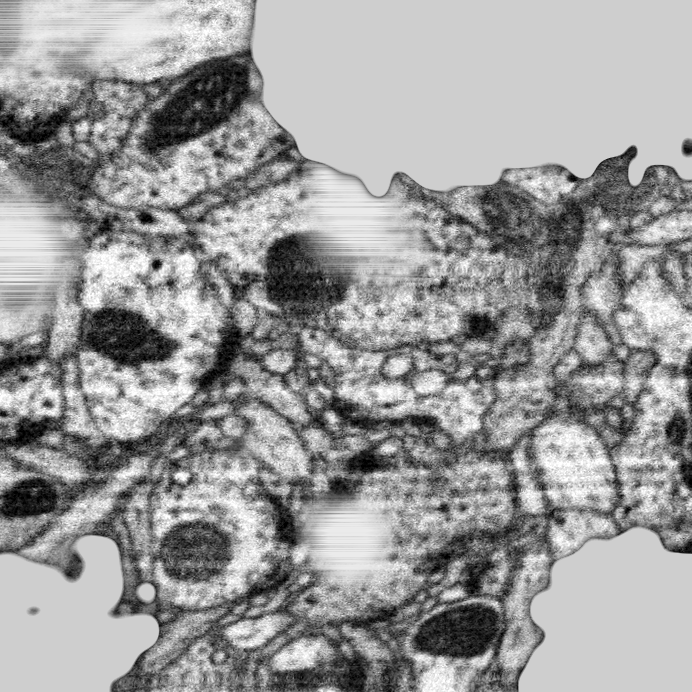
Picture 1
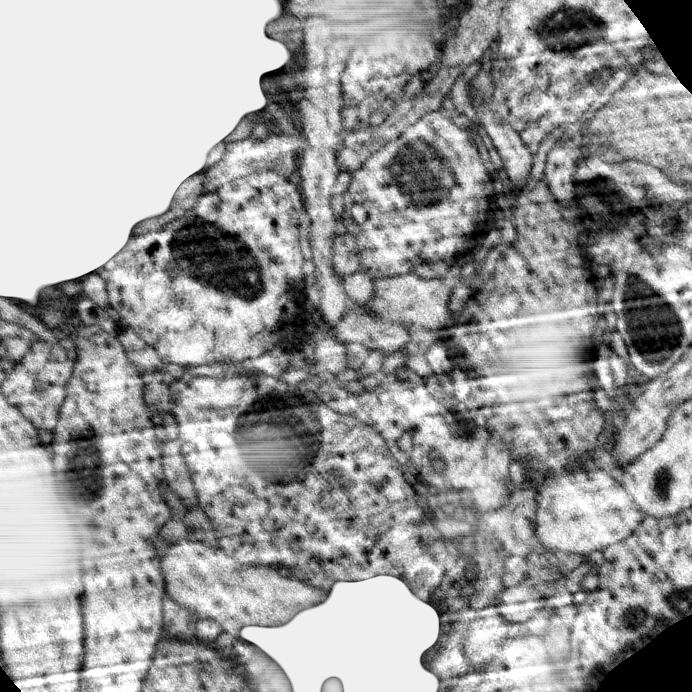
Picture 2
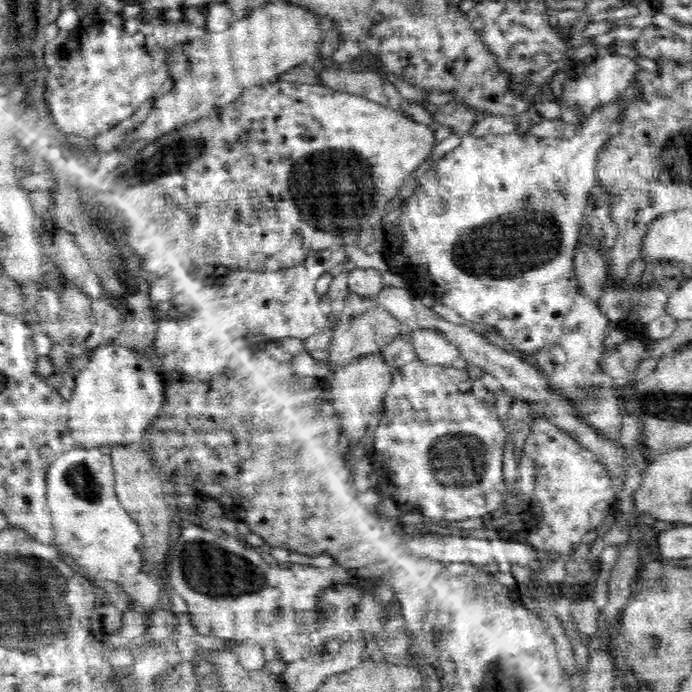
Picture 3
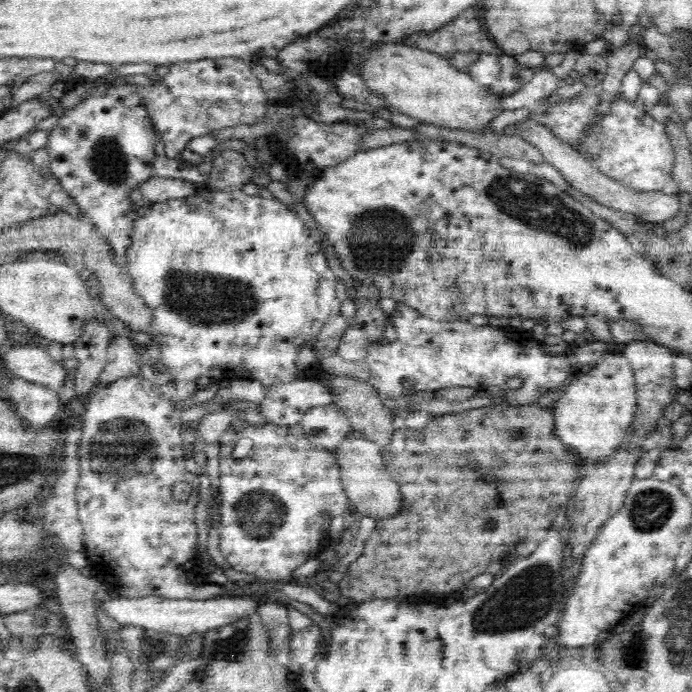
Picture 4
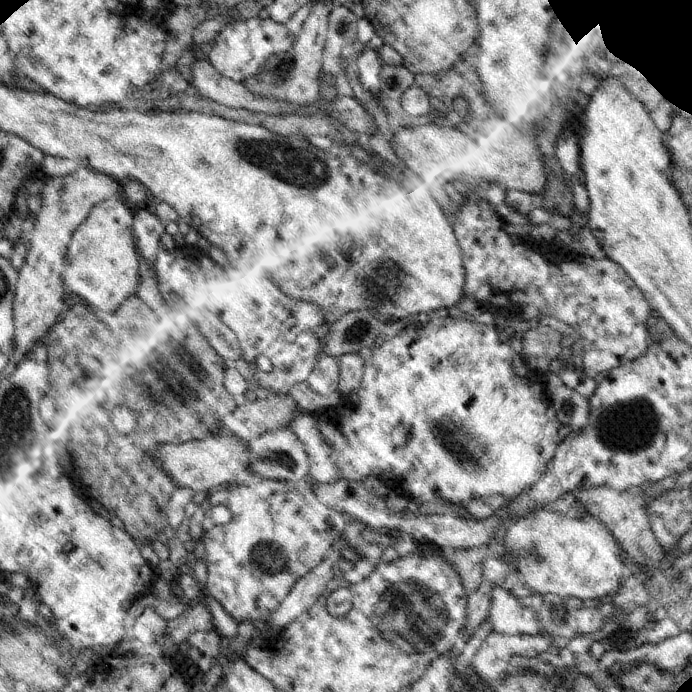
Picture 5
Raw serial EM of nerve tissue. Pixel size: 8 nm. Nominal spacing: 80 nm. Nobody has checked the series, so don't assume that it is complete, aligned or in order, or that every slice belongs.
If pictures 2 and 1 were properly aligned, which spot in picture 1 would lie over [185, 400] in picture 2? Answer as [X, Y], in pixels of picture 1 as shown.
[222, 225]

